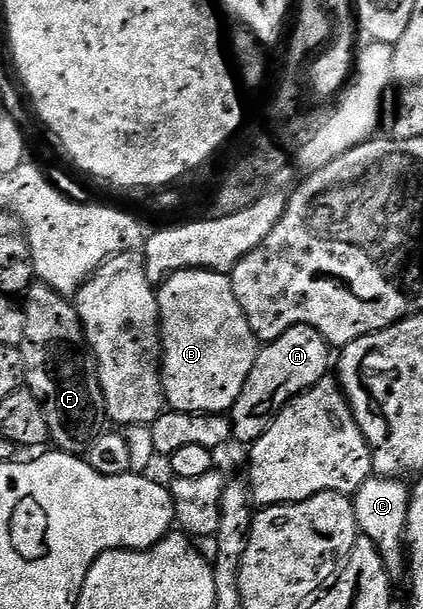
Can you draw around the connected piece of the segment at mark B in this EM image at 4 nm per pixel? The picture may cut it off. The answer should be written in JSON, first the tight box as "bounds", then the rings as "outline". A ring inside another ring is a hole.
{"bounds":[157,268,261,413],"outline":[[[187,268],[173,273],[158,285],[157,295],[163,338],[161,367],[166,407],[176,412],[230,413],[241,394],[241,386],[245,386],[249,370],[253,370],[253,362],[261,347],[253,330],[249,330],[249,322],[245,318],[245,310],[241,310],[241,302],[237,302],[237,294],[233,294],[230,275],[205,268]]]}

